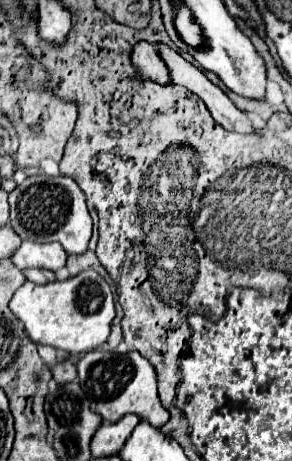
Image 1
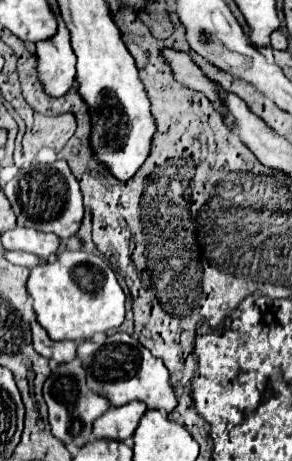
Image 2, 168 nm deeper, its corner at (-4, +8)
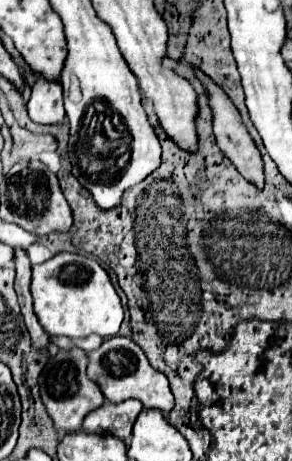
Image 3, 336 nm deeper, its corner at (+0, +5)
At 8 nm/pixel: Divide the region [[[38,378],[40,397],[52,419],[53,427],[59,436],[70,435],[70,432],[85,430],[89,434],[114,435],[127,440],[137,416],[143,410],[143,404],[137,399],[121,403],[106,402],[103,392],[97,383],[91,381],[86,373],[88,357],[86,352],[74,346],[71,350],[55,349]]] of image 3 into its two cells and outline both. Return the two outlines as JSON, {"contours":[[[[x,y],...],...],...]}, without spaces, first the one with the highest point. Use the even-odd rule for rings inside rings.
{"contours":[[[[74,346],[71,350],[58,348],[54,352],[57,352],[57,355],[53,353],[50,356],[38,382],[45,410],[52,419],[53,427],[62,437],[82,430],[86,415],[99,409],[106,403],[106,399],[97,383],[91,381],[86,373],[88,357],[83,349]]],[[[137,399],[116,404],[106,402],[86,415],[82,430],[89,434],[114,435],[127,440],[132,435],[134,423],[142,410],[143,404]]]]}

